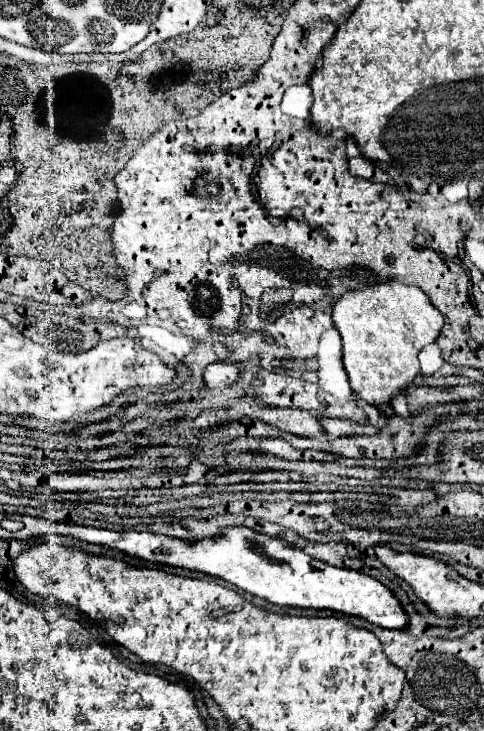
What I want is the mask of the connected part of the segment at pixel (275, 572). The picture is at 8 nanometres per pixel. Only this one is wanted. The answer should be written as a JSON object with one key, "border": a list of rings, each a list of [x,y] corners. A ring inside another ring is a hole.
{"border":[[[73,525],[73,537],[107,545],[111,549],[119,549],[123,553],[141,557],[145,561],[177,565],[193,571],[201,571],[207,575],[215,575],[225,579],[227,583],[267,599],[279,607],[303,607],[303,609],[331,609],[347,615],[359,615],[369,623],[387,629],[407,629],[409,615],[401,607],[399,599],[391,589],[387,589],[381,581],[353,569],[341,569],[327,565],[315,557],[309,557],[295,545],[269,537],[265,533],[253,531],[245,525],[241,527],[223,527],[219,535],[205,537],[201,541],[183,541],[167,535],[155,533],[139,533],[139,531],[89,531],[85,525]]]}

